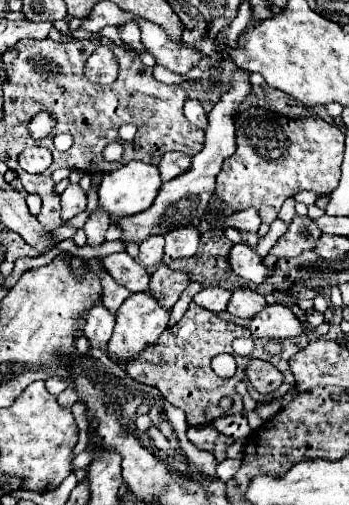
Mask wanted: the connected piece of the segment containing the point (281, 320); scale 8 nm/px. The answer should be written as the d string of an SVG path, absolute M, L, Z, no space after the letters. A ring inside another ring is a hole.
M271 304L263 314L257 314L255 320L249 322L249 330L259 338L291 338L303 334L303 324L295 318L289 306Z

